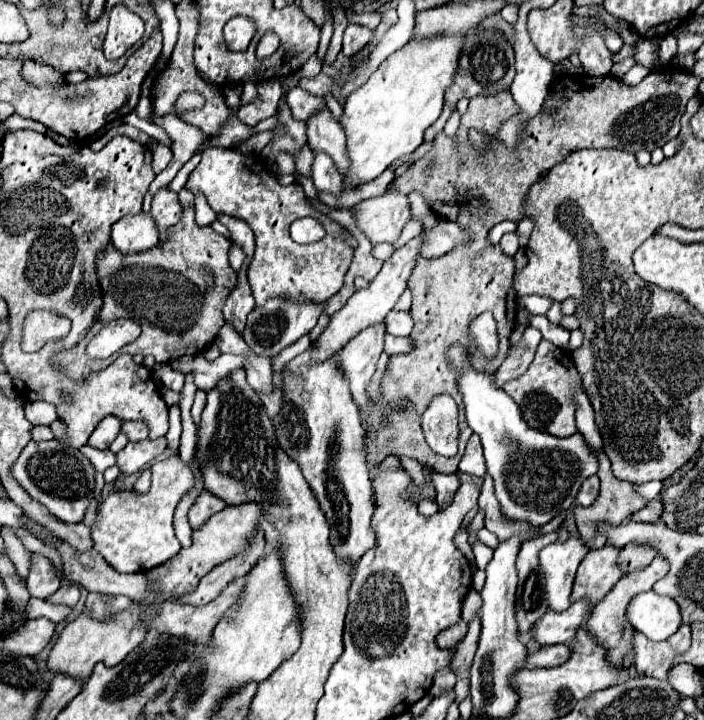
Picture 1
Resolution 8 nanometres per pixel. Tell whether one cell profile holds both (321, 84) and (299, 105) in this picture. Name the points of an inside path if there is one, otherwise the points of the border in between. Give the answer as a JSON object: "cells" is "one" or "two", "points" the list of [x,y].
{"cells":"two","points":[[299,86],[300,89],[307,91],[308,93],[310,93],[310,95],[315,95],[316,97],[325,97]]}

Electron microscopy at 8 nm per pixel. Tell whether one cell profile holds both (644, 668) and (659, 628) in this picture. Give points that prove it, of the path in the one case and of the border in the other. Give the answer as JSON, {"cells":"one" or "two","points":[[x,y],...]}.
{"cells":"two","points":[[637,632],[646,635],[650,641],[662,642],[674,635],[680,628],[680,625],[683,624]]}

